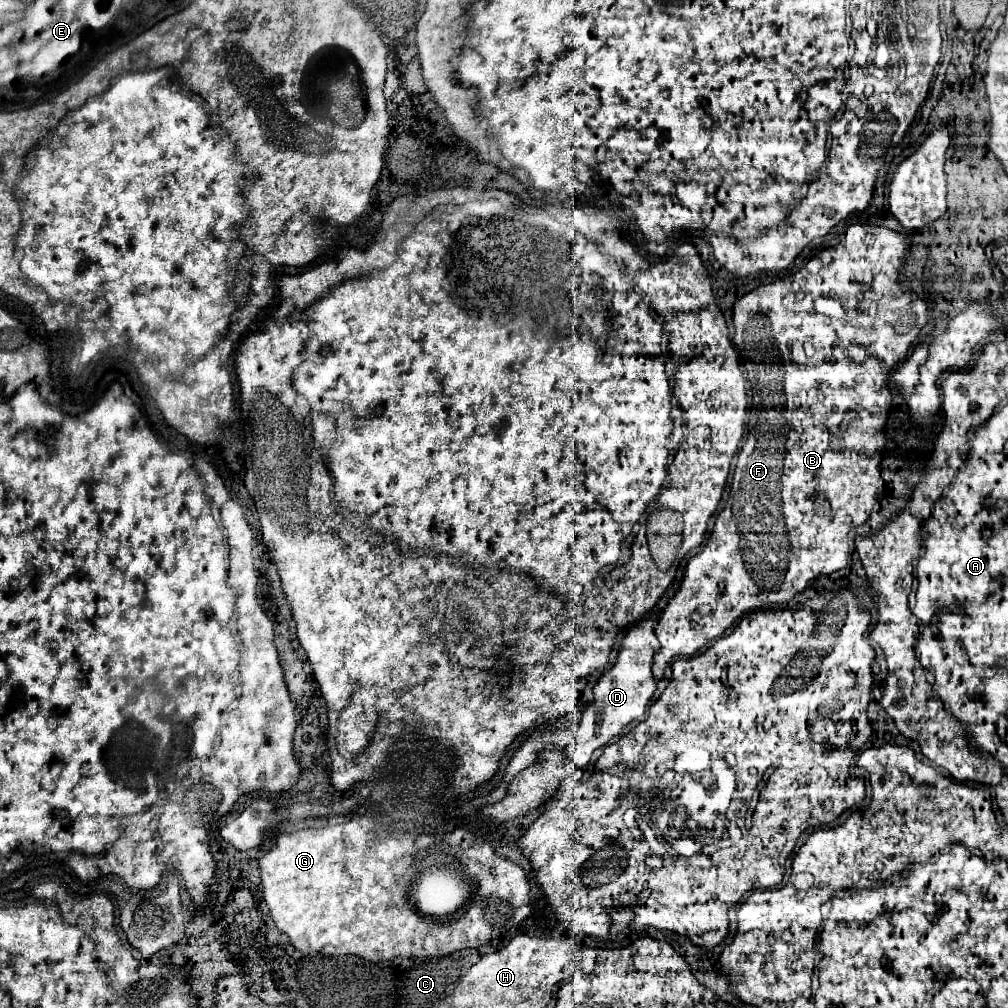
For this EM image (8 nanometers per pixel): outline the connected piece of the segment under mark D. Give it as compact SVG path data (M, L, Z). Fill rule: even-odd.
M653 612L651 616L647 616L643 622L629 626L625 630L623 636L623 646L617 654L617 662L615 666L601 676L601 680L595 684L593 692L595 692L595 702L591 706L587 706L587 710L583 712L581 724L575 732L575 744L569 750L569 760L577 766L577 768L585 768L595 752L595 748L605 746L613 736L617 736L621 732L621 728L633 720L643 718L653 692L657 688L657 680L653 678L651 672L651 662L653 656L659 652L659 640L655 634L655 624L659 624L661 612ZM599 714L603 716L603 722L599 728L595 728L595 720L599 718Z

